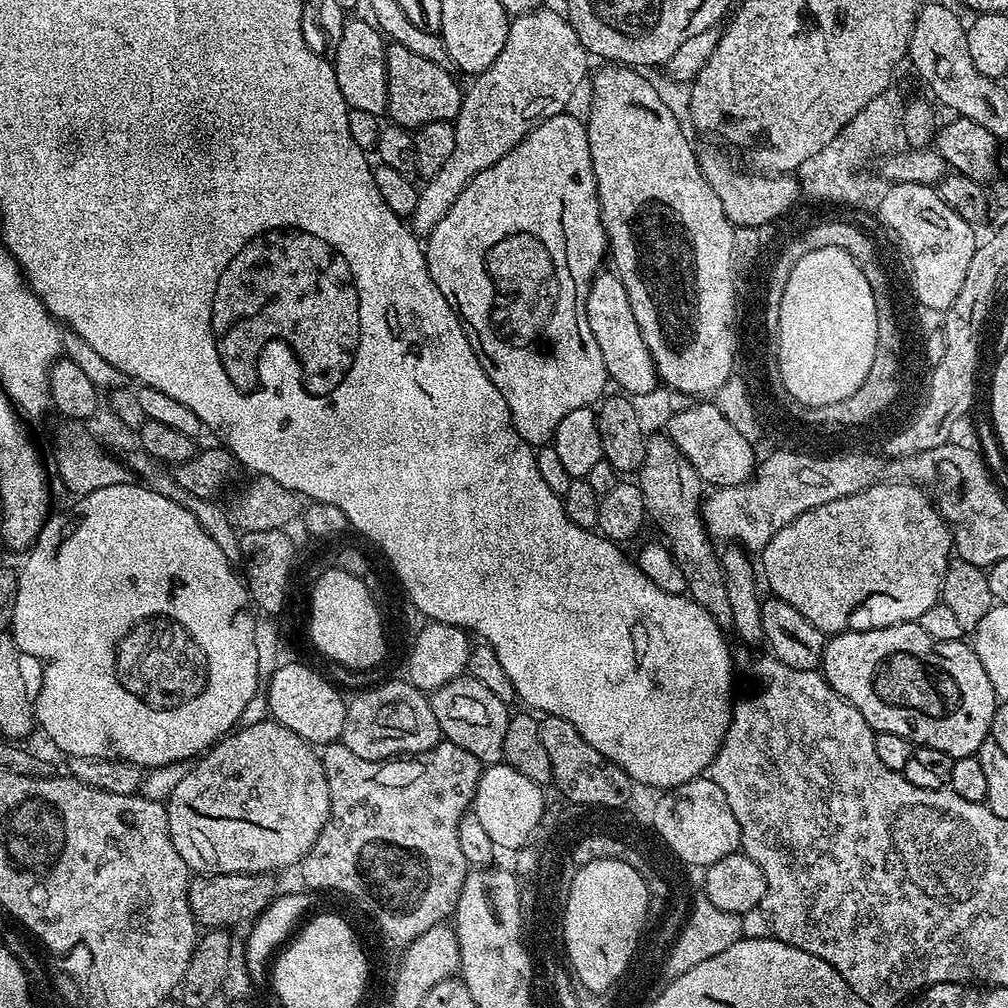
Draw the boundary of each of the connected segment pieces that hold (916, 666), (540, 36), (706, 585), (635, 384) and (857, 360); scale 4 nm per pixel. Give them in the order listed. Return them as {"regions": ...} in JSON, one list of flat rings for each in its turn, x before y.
{"regions":[[[919,623,895,624,889,628,866,630,865,632,835,633,824,645,822,675,839,696,844,700,849,700,858,710,858,714,862,714,862,718,866,718,866,722,875,733,902,734,902,738,909,740,913,746,942,750,942,754,950,754,954,758,976,756,983,740,990,736,998,697,994,686,990,686,990,678,986,678,986,670,982,670,982,662,978,662,978,654,973,650,971,643,965,642,963,639,954,642,938,642,938,638,930,638,930,634,926,634,926,630,922,630]],[[541,6,532,12,511,17,502,54,498,54,488,69,473,79,476,81,469,88,463,89,464,101,454,121,454,150,450,153,450,158,446,158,442,170,427,177,420,188,418,203,414,205,410,217,410,227,417,237,427,238,432,233,434,226,446,218,446,213,450,211,450,206,454,206,458,194,462,194,468,183,482,174,482,170,490,170,498,158,506,158,506,154,510,154,510,150,514,150,514,146,518,146,518,142,522,142,522,138,526,138,526,134,530,134,530,130,537,128,543,120,561,115,567,109,564,107,579,90,584,75,585,80,589,75,588,60,590,61,590,53,582,46,578,34,574,34,572,24,563,11,555,12,552,8]],[[653,434,647,437,644,446,644,461,638,469,638,483,651,523,653,520,660,527,666,547,672,551,672,556,686,578,687,595,698,602,702,610,712,615,721,628,731,629,730,603,721,557,716,550,717,545,704,526,700,475,667,435]],[[601,270,592,280,586,298,586,322,590,326,590,334,594,334,598,342,598,350,602,350,608,379,620,387,617,389,621,393,633,398,658,388,654,358,650,358,650,350,646,350,646,342,642,342,634,310,630,310,630,298,626,298,626,286,622,286,615,271]],[[836,246,811,250,798,260,786,286,781,300,777,358,783,363,783,376,788,379,788,389,810,410,850,398,850,394,866,382,866,374,870,374,874,350,878,346,878,310,874,306,874,294,862,264]]]}

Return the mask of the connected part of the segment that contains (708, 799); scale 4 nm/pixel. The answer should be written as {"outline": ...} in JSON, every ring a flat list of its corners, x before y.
{"outline":[[707,775,695,776,690,782,659,793,652,808,652,824,664,844,684,864,693,864,697,870,708,868,718,858,741,851,740,827,726,794]]}

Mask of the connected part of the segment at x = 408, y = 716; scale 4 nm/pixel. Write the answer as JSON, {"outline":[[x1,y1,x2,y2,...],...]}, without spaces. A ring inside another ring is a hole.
{"outline":[[407,679,388,680,385,684,378,685,377,688,368,688,365,692,358,693,353,700,349,699,347,705,346,722,342,726,339,743,344,744,346,750,358,754,358,758,366,758,367,760,404,758,409,754,428,752,434,745,441,743,438,718,434,718,431,699,419,688,408,683]]}

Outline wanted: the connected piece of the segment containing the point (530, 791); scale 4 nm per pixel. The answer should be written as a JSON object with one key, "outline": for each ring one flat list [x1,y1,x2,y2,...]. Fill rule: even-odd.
{"outline":[[503,762,487,765,480,773,472,812,485,827,486,834,490,836,492,844,497,849,516,852,531,840,537,824,546,811,546,798,544,802,543,792,545,791,541,785,531,782,526,775,520,774]]}

